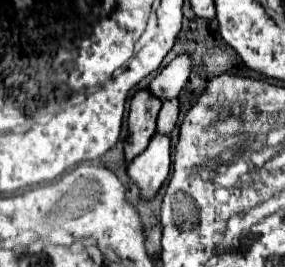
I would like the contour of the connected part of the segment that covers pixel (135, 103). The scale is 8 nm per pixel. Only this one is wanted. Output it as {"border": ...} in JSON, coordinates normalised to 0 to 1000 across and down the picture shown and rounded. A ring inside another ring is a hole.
{"border":[[[516,333],[509,341],[481,341],[467,378],[460,378],[460,408],[453,408],[453,438],[446,438],[446,521],[439,521],[439,610],[453,618],[488,573],[502,573],[544,498],[544,453],[558,431],[558,378],[544,378]]]}

